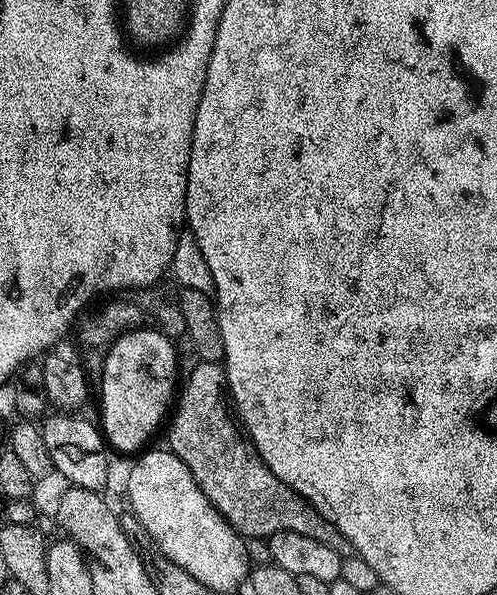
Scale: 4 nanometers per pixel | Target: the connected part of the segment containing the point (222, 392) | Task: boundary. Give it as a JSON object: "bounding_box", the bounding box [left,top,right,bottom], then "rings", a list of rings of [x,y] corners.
{"bounding_box":[168,362,355,558],"rings":[[[198,362],[195,365],[186,385],[185,380],[181,385],[176,407],[168,420],[168,448],[188,466],[192,478],[196,478],[200,490],[204,490],[219,514],[243,538],[269,538],[278,532],[295,532],[304,534],[304,538],[316,538],[316,542],[324,542],[324,546],[332,546],[343,558],[355,555],[352,542],[340,534],[331,520],[321,511],[318,513],[307,497],[280,482],[280,478],[268,470],[228,407],[225,367],[221,363]]]}

